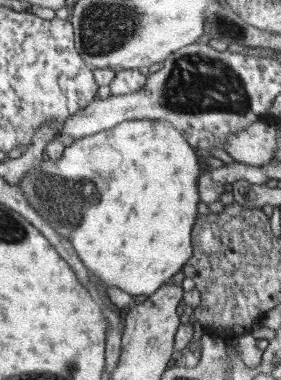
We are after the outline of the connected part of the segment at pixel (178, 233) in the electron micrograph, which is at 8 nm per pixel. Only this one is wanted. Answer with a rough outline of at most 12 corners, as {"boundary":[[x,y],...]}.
{"boundary":[[169,121],[75,140],[16,183],[131,296],[187,263],[208,168]]}

